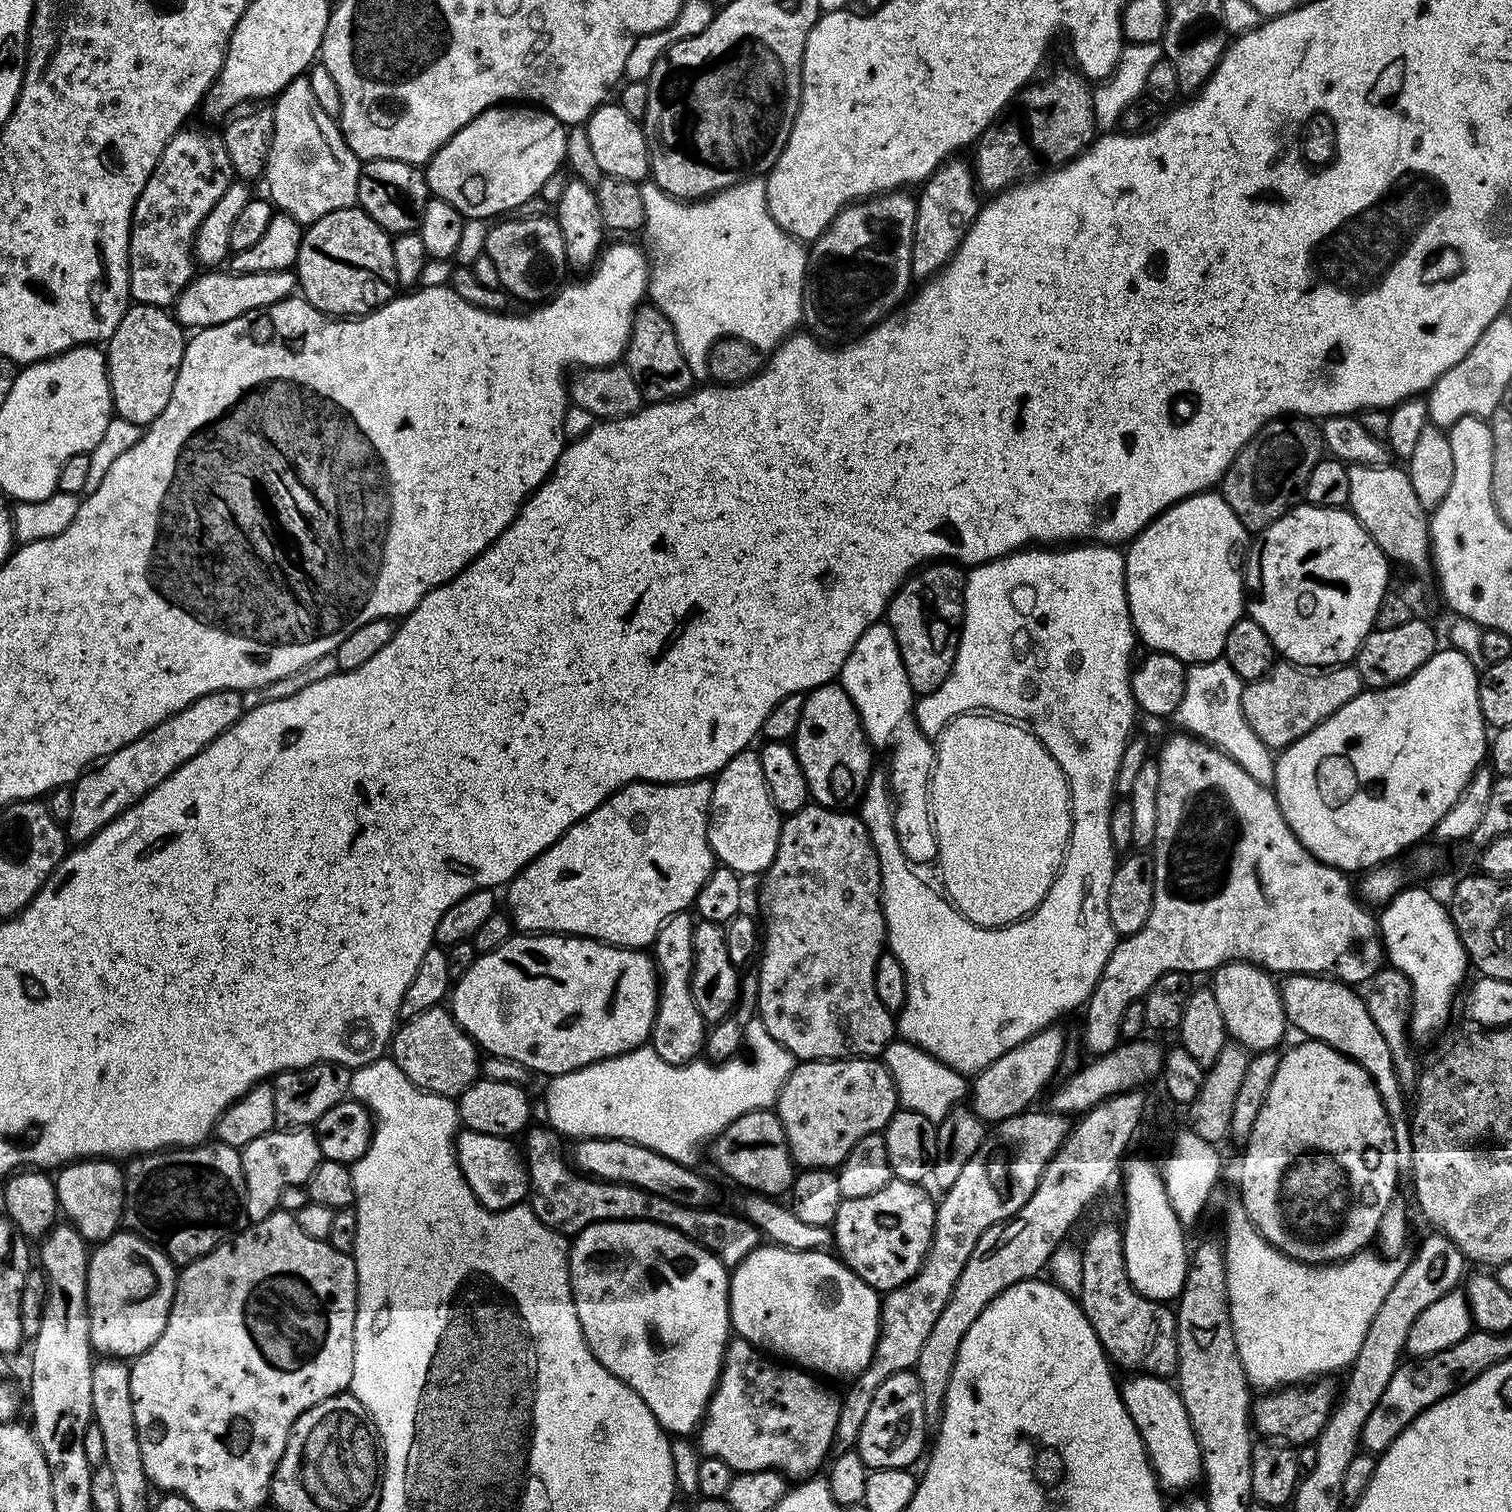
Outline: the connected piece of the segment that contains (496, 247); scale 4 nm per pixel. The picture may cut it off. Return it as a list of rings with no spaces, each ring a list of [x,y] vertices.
[[[524,216],[521,220],[501,219],[493,223],[485,238],[483,253],[493,259],[498,270],[500,288],[509,297],[540,302],[549,295],[552,275],[556,272],[556,260],[564,260],[564,239],[555,219],[548,216]]]

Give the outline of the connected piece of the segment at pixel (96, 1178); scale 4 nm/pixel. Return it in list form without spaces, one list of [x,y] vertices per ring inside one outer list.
[[[93,1158],[78,1160],[65,1164],[55,1173],[56,1201],[60,1203],[60,1212],[65,1216],[67,1223],[78,1230],[78,1234],[86,1242],[103,1242],[115,1236],[124,1219],[124,1174],[125,1169],[120,1168],[115,1159]]]

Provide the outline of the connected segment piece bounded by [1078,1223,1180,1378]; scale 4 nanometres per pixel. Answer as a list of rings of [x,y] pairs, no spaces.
[[[1119,1223],[1098,1225],[1088,1241],[1082,1244],[1078,1265],[1078,1303],[1090,1326],[1094,1326],[1113,1365],[1121,1364],[1122,1367],[1129,1368],[1127,1371],[1132,1374],[1151,1374],[1168,1378],[1175,1373],[1176,1364],[1180,1360],[1176,1341],[1176,1313],[1167,1303],[1151,1300],[1134,1290],[1126,1274],[1124,1233]]]

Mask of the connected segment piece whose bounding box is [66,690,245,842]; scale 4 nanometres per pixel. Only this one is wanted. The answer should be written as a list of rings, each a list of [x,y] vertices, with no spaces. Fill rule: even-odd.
[[[234,690],[211,692],[190,702],[190,706],[178,710],[174,715],[167,716],[162,723],[142,734],[134,742],[103,757],[102,762],[85,771],[84,775],[75,781],[71,791],[73,808],[66,821],[67,839],[83,842],[98,834],[98,830],[106,827],[115,816],[121,816],[127,808],[134,806],[145,794],[154,790],[158,782],[170,778],[170,774],[174,774],[178,766],[190,762],[194,754],[214,742],[214,738],[230,730],[230,726],[234,726],[234,722],[238,722],[244,713],[241,693]]]

